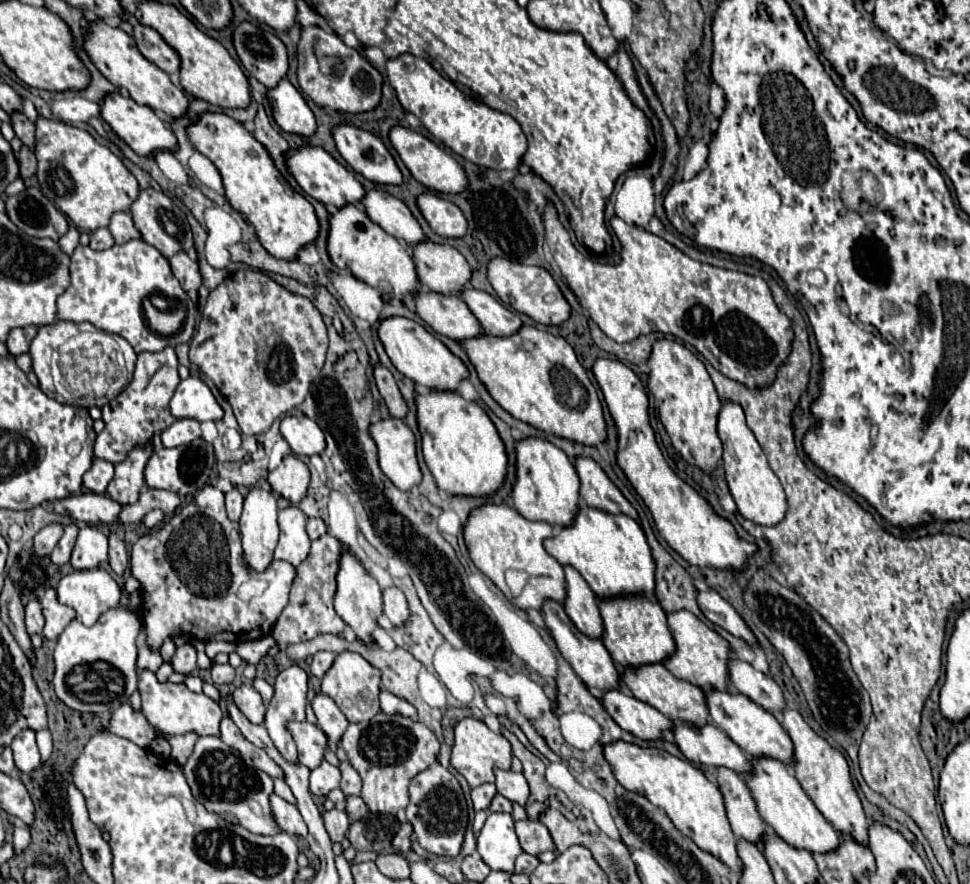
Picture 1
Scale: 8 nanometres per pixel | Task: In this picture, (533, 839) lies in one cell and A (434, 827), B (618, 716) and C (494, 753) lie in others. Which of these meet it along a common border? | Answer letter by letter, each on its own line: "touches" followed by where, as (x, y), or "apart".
A: apart
B: apart
C: apart

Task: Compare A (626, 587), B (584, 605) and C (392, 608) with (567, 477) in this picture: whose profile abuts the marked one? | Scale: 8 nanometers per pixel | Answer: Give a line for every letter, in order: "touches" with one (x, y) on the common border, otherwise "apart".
A: touches (572, 519)
B: apart
C: apart

